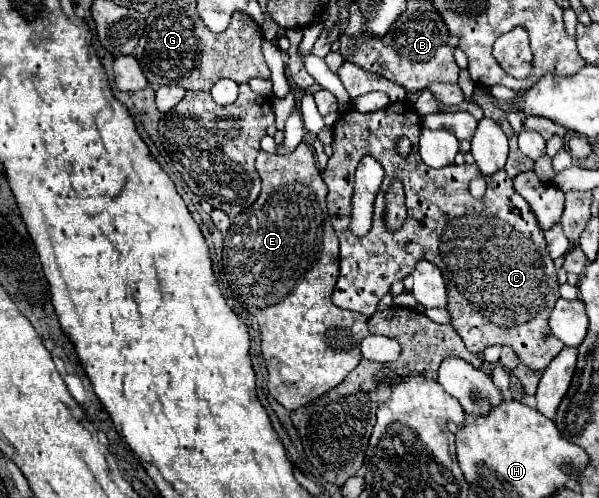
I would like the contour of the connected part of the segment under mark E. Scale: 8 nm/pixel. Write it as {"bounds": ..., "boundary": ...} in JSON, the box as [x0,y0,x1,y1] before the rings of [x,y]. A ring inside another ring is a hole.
{"bounds":[214,142,370,410],"boundary":[[[300,142],[300,146],[288,154],[288,156],[274,156],[274,154],[266,154],[266,152],[260,152],[258,158],[256,158],[256,170],[262,178],[262,192],[258,196],[258,200],[246,208],[246,212],[240,212],[238,216],[232,218],[232,226],[228,230],[228,234],[224,236],[224,246],[222,246],[222,254],[216,254],[214,256],[214,274],[220,282],[220,290],[228,302],[228,306],[234,308],[234,312],[240,316],[240,308],[244,308],[248,314],[252,314],[256,320],[258,320],[258,326],[260,326],[260,340],[262,340],[262,358],[266,362],[266,368],[268,368],[268,392],[286,408],[286,410],[296,410],[304,404],[308,404],[310,400],[326,394],[328,390],[336,388],[348,372],[352,372],[358,362],[362,360],[362,354],[360,354],[360,342],[362,338],[366,338],[370,332],[368,332],[368,318],[358,314],[358,312],[352,312],[352,310],[342,310],[338,306],[332,304],[330,296],[332,296],[332,290],[336,286],[336,278],[338,278],[338,260],[340,260],[340,246],[338,246],[338,238],[332,230],[332,224],[330,224],[330,216],[328,216],[328,210],[326,210],[326,184],[324,180],[320,178],[318,174],[318,166],[316,166],[316,158],[314,158],[314,152],[308,148],[306,142]]]}

